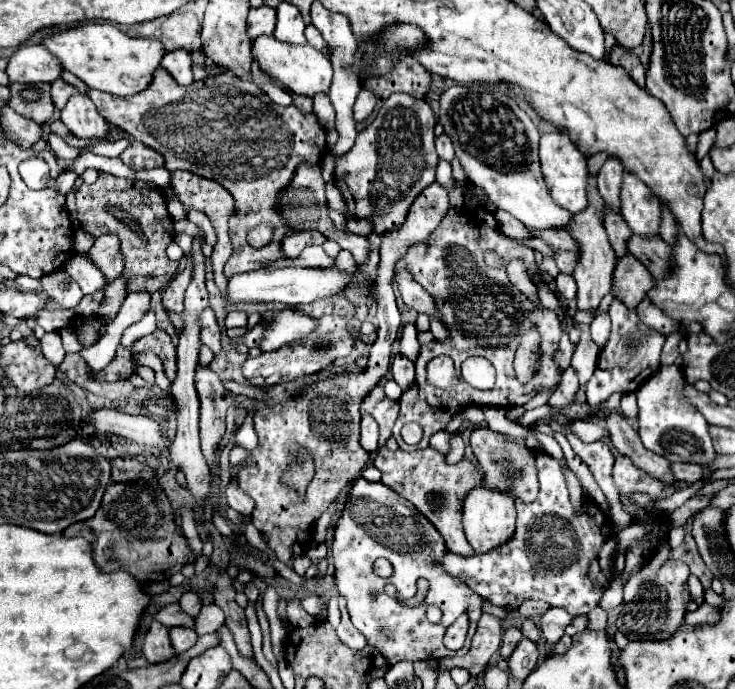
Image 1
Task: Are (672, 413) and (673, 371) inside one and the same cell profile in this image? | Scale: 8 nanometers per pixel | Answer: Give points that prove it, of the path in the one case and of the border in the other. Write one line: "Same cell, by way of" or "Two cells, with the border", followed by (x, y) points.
Same cell, by way of (659, 405)

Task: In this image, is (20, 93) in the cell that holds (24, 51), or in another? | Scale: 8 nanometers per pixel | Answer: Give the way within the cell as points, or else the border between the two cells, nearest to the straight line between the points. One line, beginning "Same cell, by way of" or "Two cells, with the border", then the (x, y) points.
Two cells, with the border (10, 83), (20, 82), (23, 84), (31, 85), (39, 82), (46, 82), (51, 85)

